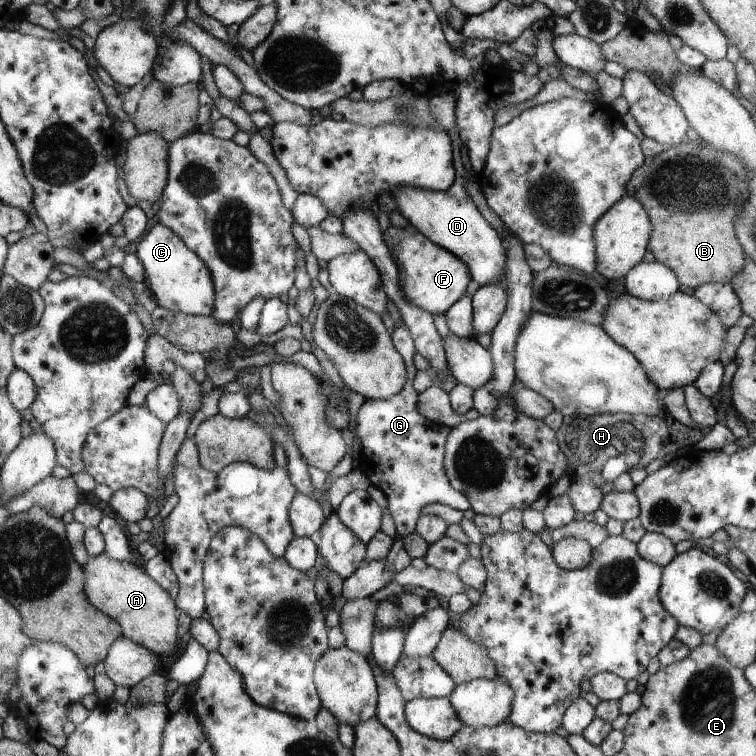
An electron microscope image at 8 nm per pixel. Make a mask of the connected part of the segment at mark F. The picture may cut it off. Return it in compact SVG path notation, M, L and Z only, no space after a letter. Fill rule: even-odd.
M390 225L383 232L382 238L398 266L402 292L412 306L422 308L432 315L445 314L452 304L456 304L466 294L466 286L472 280L471 270L455 253L440 248L419 229Z

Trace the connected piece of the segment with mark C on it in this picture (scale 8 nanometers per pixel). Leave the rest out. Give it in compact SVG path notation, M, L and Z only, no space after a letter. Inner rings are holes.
M160 222L150 228L150 232L148 231L140 240L136 256L143 266L144 281L152 291L158 305L172 312L183 312L192 316L212 316L212 312L215 311L217 293L211 270L193 249L188 248L187 243L178 233L172 232L172 228L168 228L166 224L160 224Z

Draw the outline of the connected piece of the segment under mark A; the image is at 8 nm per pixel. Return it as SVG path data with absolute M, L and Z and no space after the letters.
M106 552L100 556L88 556L83 566L86 593L100 612L113 617L123 628L123 636L136 644L144 645L160 657L177 654L178 606L175 599L161 585L156 584L142 568L128 561L112 560Z

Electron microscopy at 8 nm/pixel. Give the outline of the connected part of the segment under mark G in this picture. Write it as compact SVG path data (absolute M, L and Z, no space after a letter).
M402 320L395 322L391 336L406 362L407 383L402 391L388 400L364 398L356 416L354 432L362 445L357 468L366 473L371 485L380 488L386 495L390 516L394 518L396 526L396 536L403 539L415 531L422 508L428 504L443 504L460 512L470 510L471 506L464 494L452 488L446 476L444 457L451 428L435 423L418 412L416 390L413 388L417 372L414 365L414 354L417 352L414 337Z

